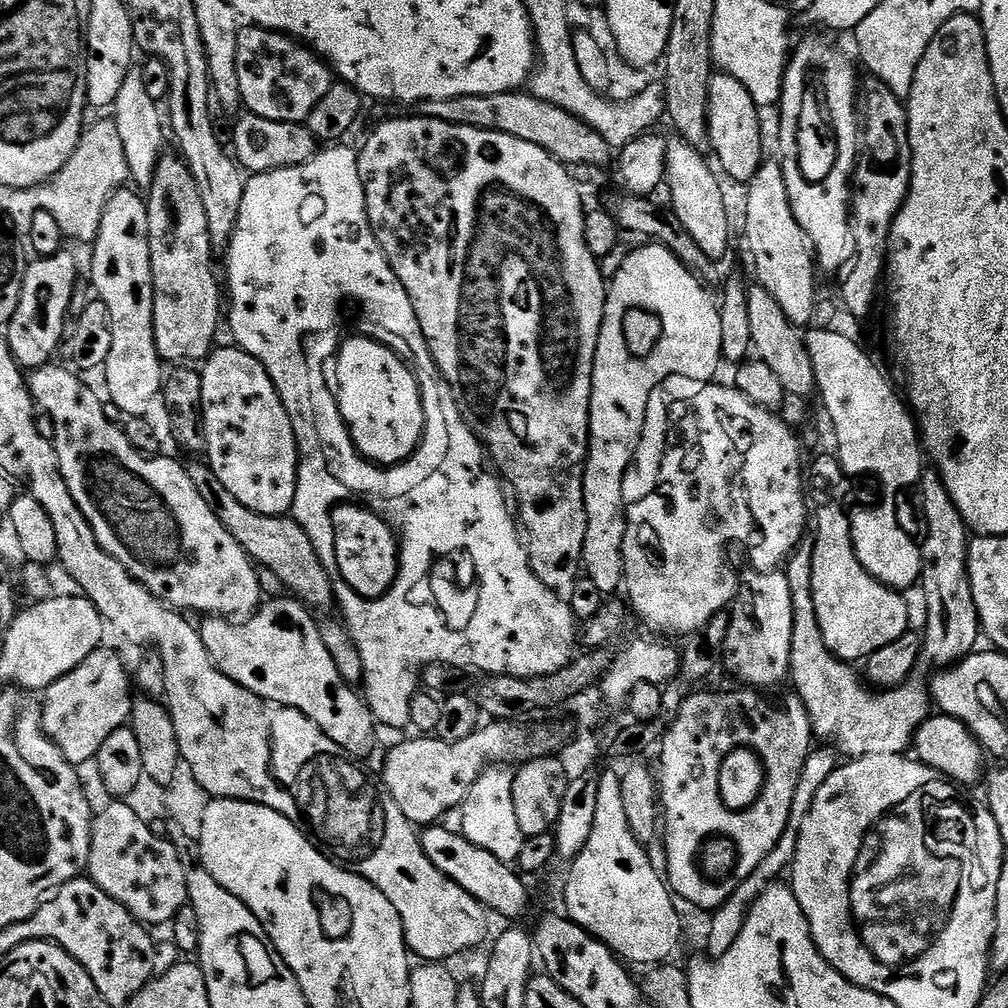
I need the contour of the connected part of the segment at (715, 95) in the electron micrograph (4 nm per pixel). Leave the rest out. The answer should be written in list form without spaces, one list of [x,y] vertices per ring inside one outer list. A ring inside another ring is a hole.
[[[716,74],[708,81],[708,143],[710,152],[716,155],[715,163],[720,163],[719,171],[725,172],[728,176],[733,176],[736,180],[751,181],[756,175],[760,166],[762,157],[760,130],[759,130],[759,114],[757,112],[757,104],[754,98],[747,92],[746,86],[740,81],[736,81],[734,77],[725,74]]]

